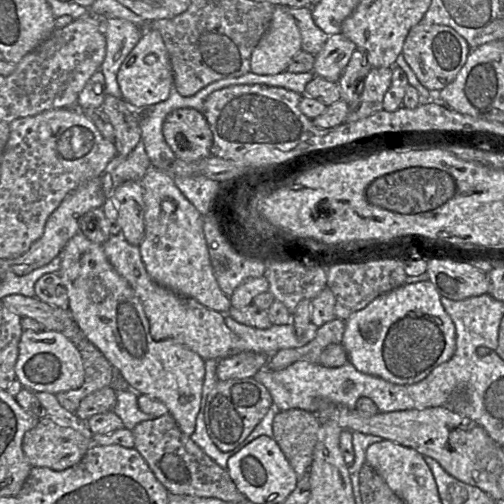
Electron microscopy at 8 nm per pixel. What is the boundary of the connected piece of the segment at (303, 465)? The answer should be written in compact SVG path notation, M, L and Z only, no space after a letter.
M303 409L280 411L273 421L273 436L298 479L310 471L320 437L316 415Z

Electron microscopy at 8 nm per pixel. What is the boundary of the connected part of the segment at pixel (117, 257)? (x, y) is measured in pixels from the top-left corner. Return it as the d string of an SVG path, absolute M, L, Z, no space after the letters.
M122 234L112 235L103 244L104 253L115 268L131 286L147 286L151 283L141 258L140 246L131 245Z

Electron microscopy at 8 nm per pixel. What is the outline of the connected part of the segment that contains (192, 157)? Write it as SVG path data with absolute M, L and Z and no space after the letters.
M179 108L172 111L163 122L162 132L178 159L194 162L211 155L213 135L199 110Z

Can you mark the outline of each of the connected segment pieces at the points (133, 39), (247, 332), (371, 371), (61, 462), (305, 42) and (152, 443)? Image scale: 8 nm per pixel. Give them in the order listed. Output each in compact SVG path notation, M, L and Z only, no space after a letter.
M108 18L99 19L101 31L106 38L106 53L100 71L105 78L107 93L121 98L117 73L143 35L143 28L130 21Z
M228 314L225 315L225 324L239 339L241 352L265 355L273 355L282 349L303 347L315 338L319 328L310 322L304 335L298 337L291 322L272 325L268 329L258 329L240 324Z
M431 281L402 285L378 296L345 322L342 345L348 361L368 375L397 385L422 381L437 366L449 361L456 350L455 325L444 310Z
M45 417L36 427L28 431L23 439L23 452L32 467L46 467L55 471L66 470L78 464L91 446L91 440L85 438L71 427L64 427Z
M285 7L284 11L290 14L297 23L301 34L301 49L317 55L326 43L329 35L322 31L314 22L310 7Z
M170 414L142 421L132 431L134 448L170 494L217 498L231 503L241 503L246 500L227 470L219 466L188 435L184 434Z

